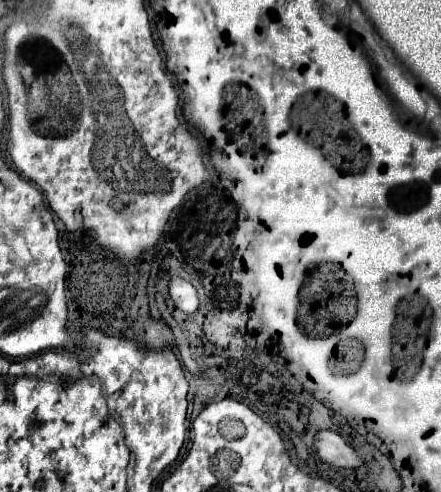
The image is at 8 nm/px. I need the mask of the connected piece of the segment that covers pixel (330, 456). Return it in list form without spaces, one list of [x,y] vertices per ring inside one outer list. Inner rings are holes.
[[[332,430],[318,432],[316,448],[318,448],[318,456],[324,462],[330,462],[334,466],[340,466],[340,468],[358,468],[358,466],[364,464],[364,460],[358,454],[358,450],[352,448],[350,444],[346,444],[346,440],[340,434],[332,432]]]

